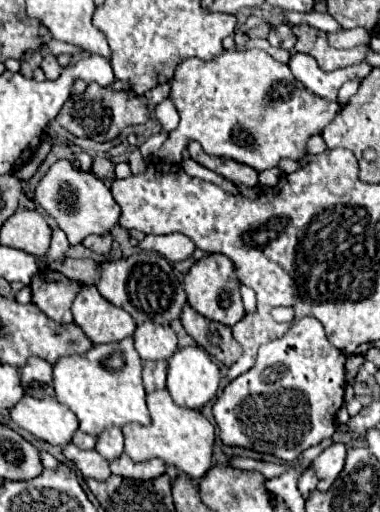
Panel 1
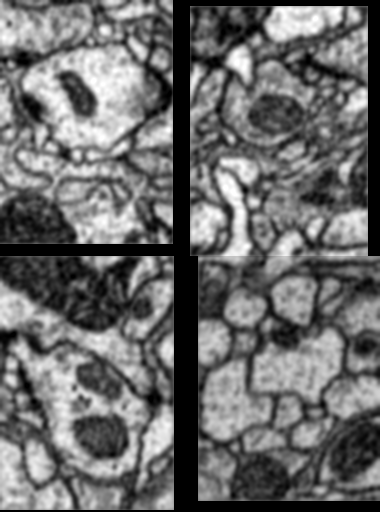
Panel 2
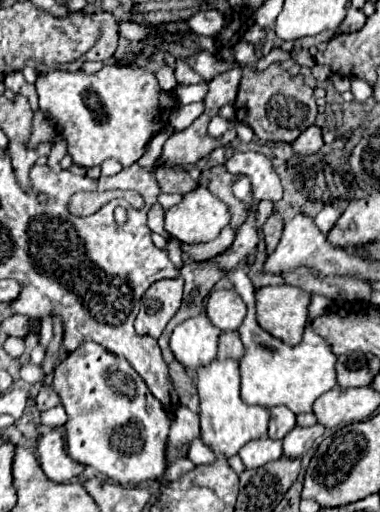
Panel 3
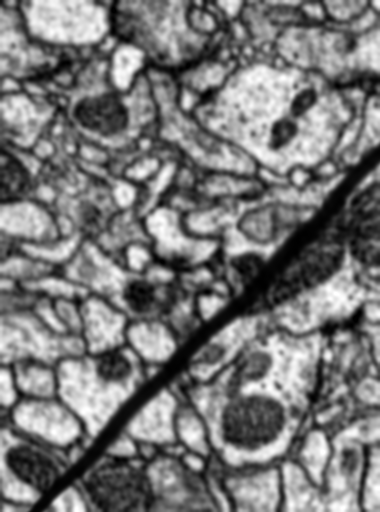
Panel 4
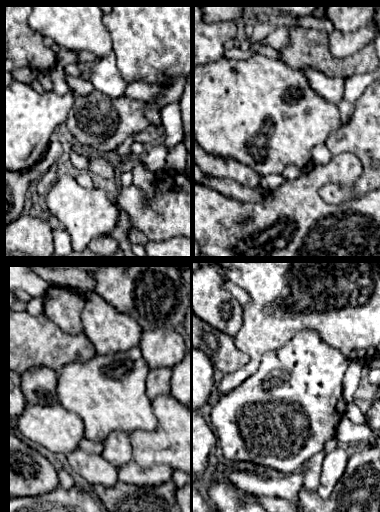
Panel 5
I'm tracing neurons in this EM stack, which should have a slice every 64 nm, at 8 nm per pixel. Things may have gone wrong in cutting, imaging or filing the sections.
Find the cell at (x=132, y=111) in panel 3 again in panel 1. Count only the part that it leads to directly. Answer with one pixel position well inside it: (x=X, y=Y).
(x=245, y=107)

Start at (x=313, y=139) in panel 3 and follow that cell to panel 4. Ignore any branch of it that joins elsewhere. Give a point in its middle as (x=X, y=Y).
(x=89, y=153)

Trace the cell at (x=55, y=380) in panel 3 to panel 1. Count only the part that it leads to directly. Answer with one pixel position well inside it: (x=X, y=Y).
(x=288, y=403)

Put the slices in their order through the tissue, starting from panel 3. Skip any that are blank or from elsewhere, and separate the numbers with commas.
3, 2, 4, 5, 1

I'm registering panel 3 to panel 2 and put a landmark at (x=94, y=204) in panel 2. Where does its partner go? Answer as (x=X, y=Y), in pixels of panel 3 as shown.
(x=110, y=217)

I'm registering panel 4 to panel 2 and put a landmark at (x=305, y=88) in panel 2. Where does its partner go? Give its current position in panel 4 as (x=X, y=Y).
(x=68, y=89)

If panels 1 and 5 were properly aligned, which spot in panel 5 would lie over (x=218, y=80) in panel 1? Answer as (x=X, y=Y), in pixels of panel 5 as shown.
(x=223, y=86)

